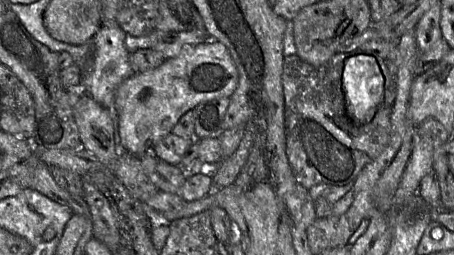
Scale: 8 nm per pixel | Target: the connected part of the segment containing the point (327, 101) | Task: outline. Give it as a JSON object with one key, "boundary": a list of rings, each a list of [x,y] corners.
{"boundary":[[[361,49],[340,52],[325,64],[313,66],[297,54],[284,56],[282,86],[286,155],[299,184],[306,189],[319,184],[354,183],[362,169],[378,157],[391,136],[391,114],[396,98],[396,76],[391,76],[385,59],[376,57],[385,79],[384,102],[367,123],[357,123],[347,115],[342,87],[346,60]]]}

